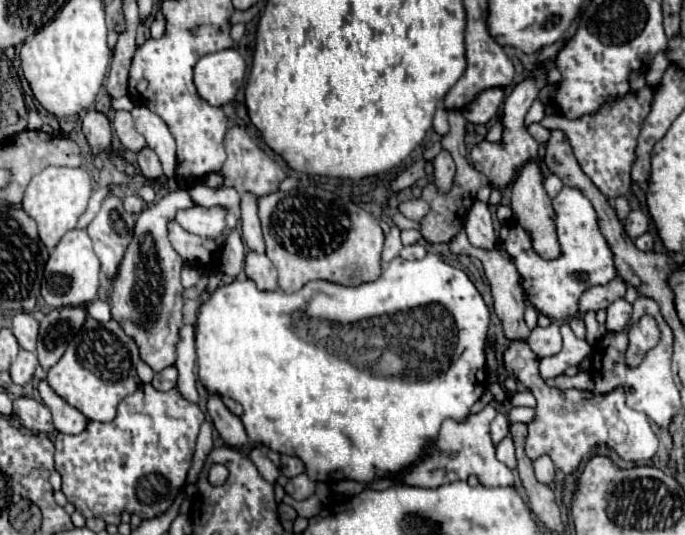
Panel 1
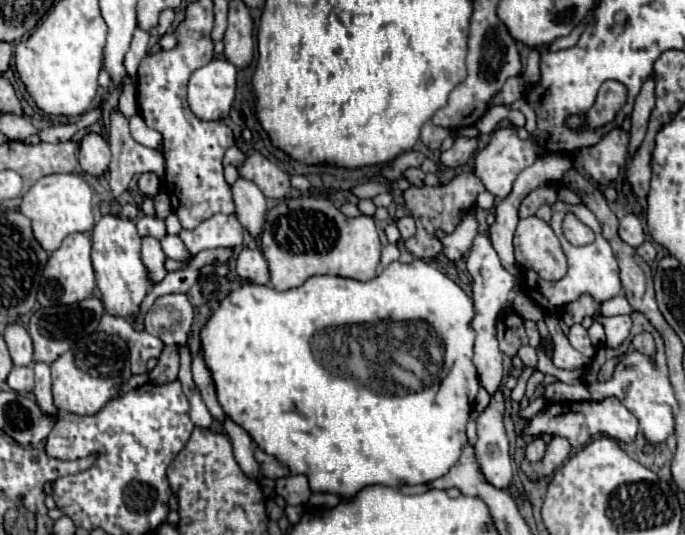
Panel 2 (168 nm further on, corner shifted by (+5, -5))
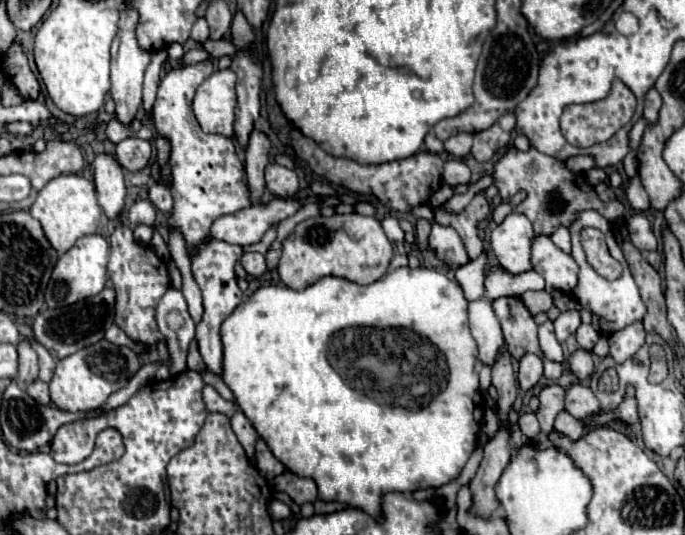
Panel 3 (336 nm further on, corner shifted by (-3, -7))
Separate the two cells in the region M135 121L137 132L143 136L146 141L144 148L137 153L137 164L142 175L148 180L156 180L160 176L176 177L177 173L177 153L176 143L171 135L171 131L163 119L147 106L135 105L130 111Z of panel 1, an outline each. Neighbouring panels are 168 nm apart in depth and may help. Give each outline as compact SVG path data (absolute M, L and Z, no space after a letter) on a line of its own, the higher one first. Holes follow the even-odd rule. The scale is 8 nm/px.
M135 105L130 112L133 115L137 132L143 136L146 145L157 154L162 164L163 174L168 177L176 177L176 143L167 124L147 106Z
M145 145L144 148L137 153L137 164L142 175L148 180L156 180L160 176L164 176L162 172L162 164L157 157L157 154Z

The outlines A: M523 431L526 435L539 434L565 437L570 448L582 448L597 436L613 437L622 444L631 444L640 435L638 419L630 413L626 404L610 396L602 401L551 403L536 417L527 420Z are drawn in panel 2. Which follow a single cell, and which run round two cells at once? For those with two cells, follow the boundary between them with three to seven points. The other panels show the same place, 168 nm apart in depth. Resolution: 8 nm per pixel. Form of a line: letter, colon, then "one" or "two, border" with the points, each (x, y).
A: one

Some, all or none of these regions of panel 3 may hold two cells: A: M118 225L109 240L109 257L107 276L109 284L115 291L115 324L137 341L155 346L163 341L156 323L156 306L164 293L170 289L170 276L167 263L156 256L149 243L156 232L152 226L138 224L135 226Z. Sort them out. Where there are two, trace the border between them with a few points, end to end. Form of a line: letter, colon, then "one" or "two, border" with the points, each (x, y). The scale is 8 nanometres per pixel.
A: two, border (132, 227), (133, 236), (148, 247)

